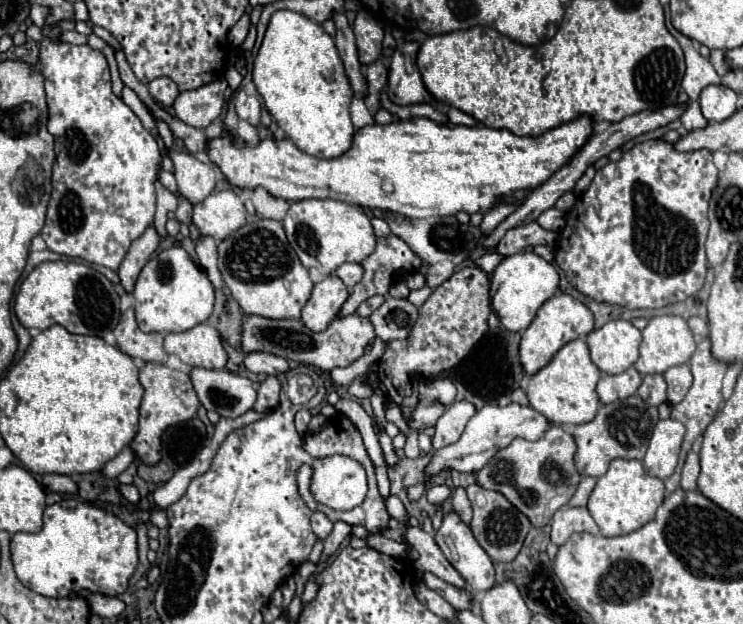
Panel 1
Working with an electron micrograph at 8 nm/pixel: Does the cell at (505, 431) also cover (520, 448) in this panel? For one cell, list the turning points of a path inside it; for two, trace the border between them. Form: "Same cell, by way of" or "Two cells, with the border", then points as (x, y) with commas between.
Two cells, with the border (477, 474), (498, 451), (508, 447), (514, 439), (522, 438), (528, 441), (537, 441), (544, 436), (544, 433), (551, 425)

